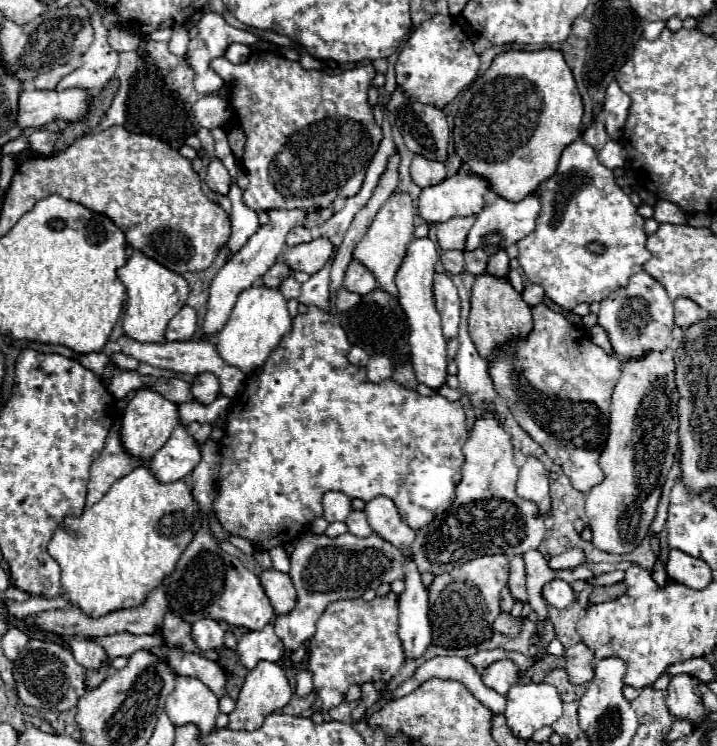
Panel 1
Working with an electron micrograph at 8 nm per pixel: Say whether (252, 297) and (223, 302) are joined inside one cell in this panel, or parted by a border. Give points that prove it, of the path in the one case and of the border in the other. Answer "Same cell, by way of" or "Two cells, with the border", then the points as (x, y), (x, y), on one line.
Two cells, with the border (213, 340), (223, 330), (225, 324), (227, 324), (231, 310), (237, 301), (237, 296), (243, 290), (254, 286), (256, 283), (260, 283)

